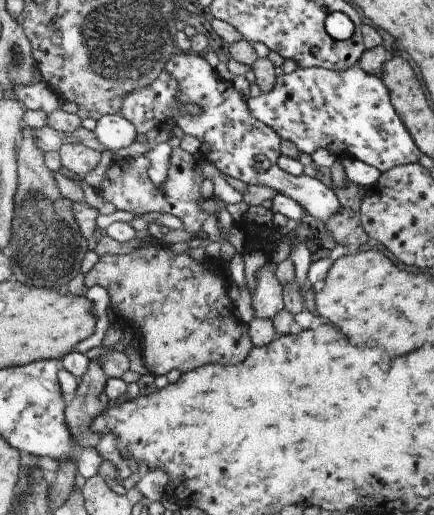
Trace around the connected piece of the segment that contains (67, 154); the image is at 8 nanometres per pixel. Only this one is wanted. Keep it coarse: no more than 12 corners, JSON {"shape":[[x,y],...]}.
{"shape":[[81,143],[58,148],[60,166],[82,177],[99,151]]}

